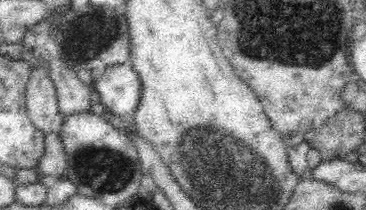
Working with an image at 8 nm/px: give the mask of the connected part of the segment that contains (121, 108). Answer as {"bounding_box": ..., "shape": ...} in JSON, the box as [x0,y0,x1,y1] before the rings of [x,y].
{"bounding_box":[92,63,143,120],"shape":[[[131,63],[108,65],[103,69],[103,74],[93,83],[92,88],[100,95],[108,117],[116,120],[135,112],[143,84]]]}

